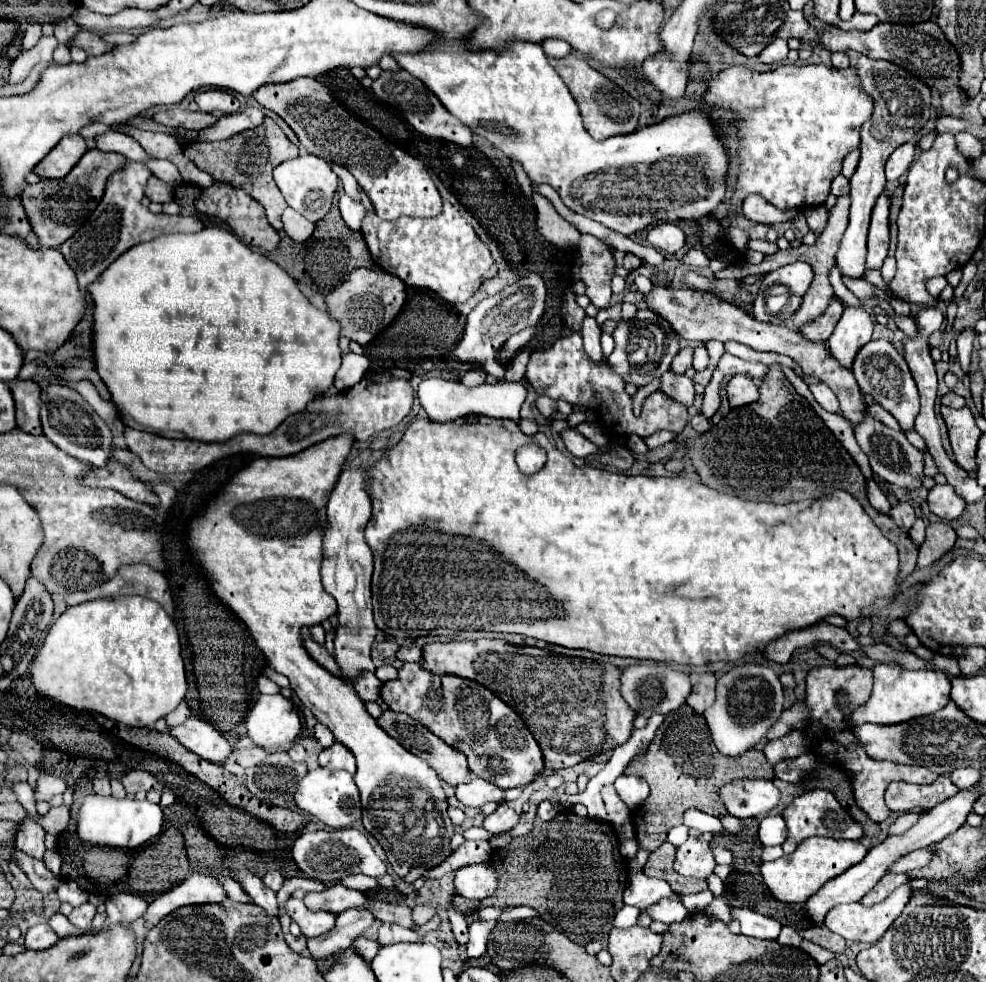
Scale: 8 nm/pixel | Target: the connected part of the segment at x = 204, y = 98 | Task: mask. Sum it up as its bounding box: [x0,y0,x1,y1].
[195,90,239,114]

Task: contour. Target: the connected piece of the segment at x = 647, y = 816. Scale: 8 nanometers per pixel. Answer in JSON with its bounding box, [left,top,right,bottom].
[625,704,774,852]

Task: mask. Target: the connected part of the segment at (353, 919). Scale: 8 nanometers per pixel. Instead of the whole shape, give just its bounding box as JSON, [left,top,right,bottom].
[307,908,375,960]

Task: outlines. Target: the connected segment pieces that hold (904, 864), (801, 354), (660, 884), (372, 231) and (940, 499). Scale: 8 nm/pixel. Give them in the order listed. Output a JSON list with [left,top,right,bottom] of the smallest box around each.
[[889,848,931,874],[645,286,867,424],[623,870,681,910],[361,202,497,304],[929,484,965,520]]

